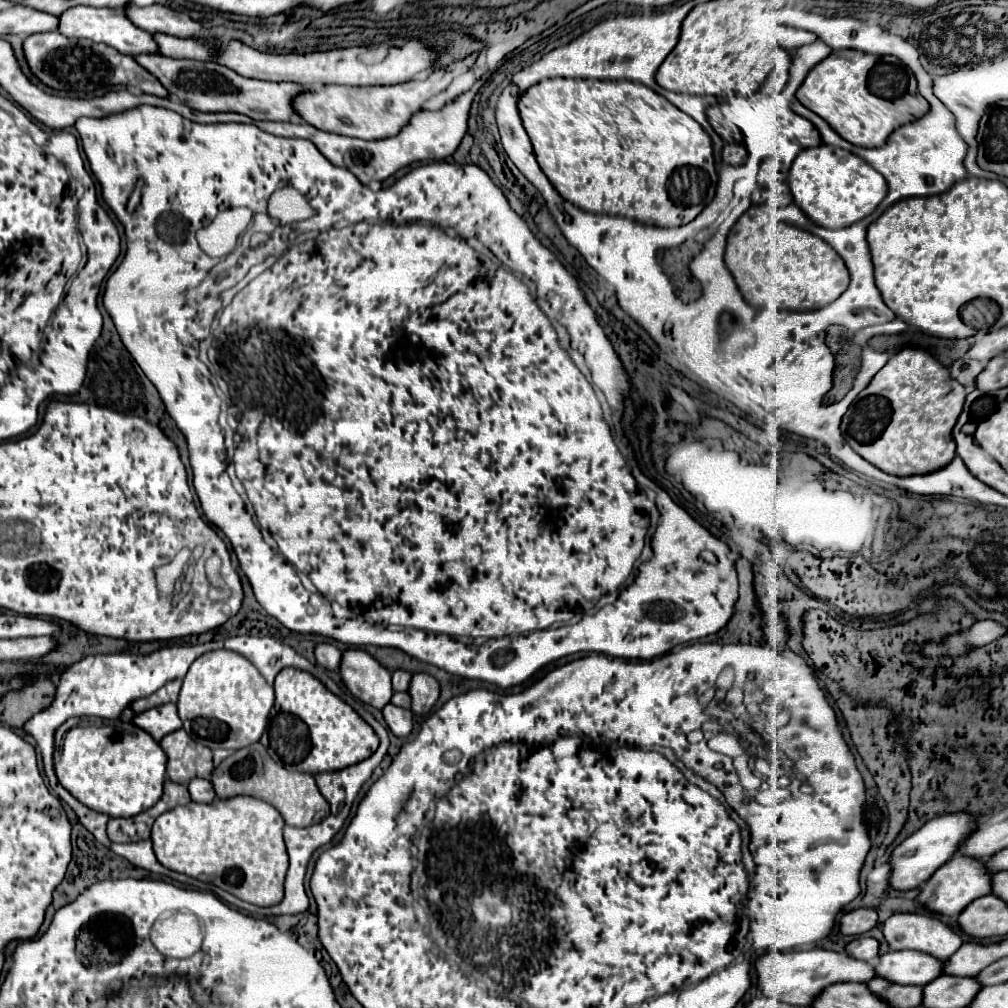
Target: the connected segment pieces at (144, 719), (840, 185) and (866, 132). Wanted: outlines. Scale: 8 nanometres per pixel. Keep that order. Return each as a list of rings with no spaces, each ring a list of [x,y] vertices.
[[[164,703],[164,705],[152,707],[148,711],[142,711],[132,721],[140,729],[146,729],[156,741],[160,741],[164,735],[182,727],[182,721],[178,717],[174,703]]]
[[[832,145],[802,149],[788,171],[794,203],[818,225],[828,229],[848,227],[870,215],[886,197],[884,177],[858,155]]]
[[[852,49],[832,51],[824,61],[812,67],[804,83],[798,87],[796,97],[810,111],[820,115],[842,139],[860,147],[882,147],[894,129],[914,119],[920,119],[930,109],[928,101],[916,89],[916,79],[912,71],[900,59],[890,55],[884,55],[884,57],[868,55],[862,51],[852,51]]]

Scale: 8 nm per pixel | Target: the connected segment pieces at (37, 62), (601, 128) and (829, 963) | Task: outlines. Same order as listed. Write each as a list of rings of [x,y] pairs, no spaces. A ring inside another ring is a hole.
[[[58,31],[52,33],[34,33],[24,41],[24,57],[34,77],[38,77],[46,87],[76,95],[80,91],[96,91],[96,87],[110,87],[110,85],[132,85],[140,87],[144,93],[152,93],[158,97],[166,97],[166,89],[152,77],[146,69],[142,69],[130,55],[120,55],[116,49],[94,43],[88,39],[68,39],[62,37]]]
[[[544,79],[520,95],[518,111],[540,169],[566,201],[584,211],[620,215],[656,227],[680,227],[690,223],[714,197],[718,177],[710,137],[692,117],[684,117],[680,109],[642,83]]]
[[[810,949],[810,951],[768,951],[756,959],[756,975],[760,993],[766,997],[774,997],[780,1003],[790,1005],[812,1005],[814,997],[828,985],[836,981],[858,981],[866,983],[874,977],[872,963],[852,959],[844,953]]]

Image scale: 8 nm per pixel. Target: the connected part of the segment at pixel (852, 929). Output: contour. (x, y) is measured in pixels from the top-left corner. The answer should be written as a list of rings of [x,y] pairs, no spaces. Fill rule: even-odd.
[[[854,909],[842,915],[840,933],[844,935],[862,935],[878,925],[878,915],[874,909]]]

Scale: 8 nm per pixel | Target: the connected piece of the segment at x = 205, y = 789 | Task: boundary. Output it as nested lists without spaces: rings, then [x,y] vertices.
[[[192,779],[188,783],[188,791],[190,791],[192,801],[196,801],[196,803],[210,803],[216,799],[216,793],[208,779]]]

